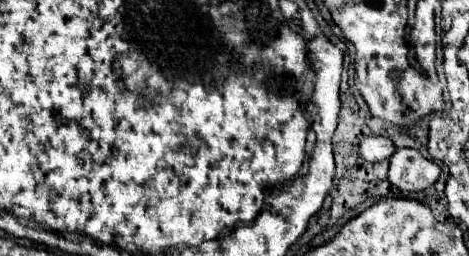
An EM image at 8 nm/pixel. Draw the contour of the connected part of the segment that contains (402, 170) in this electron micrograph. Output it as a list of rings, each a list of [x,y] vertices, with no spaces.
[[[396,149],[390,157],[388,181],[400,191],[416,193],[434,185],[440,177],[440,167],[434,161],[428,161],[416,149]]]

